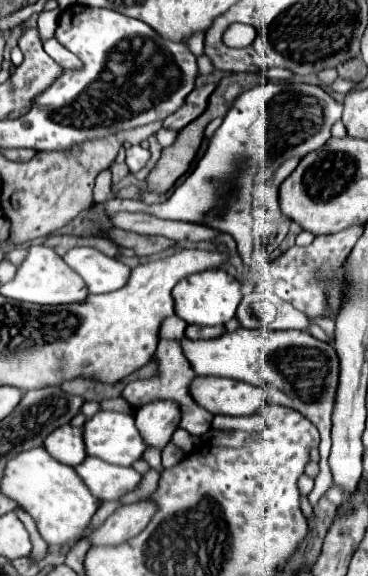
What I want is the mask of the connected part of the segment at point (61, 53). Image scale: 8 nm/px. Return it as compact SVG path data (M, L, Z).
M54 37L44 43L44 51L46 51L56 63L60 63L64 69L82 69L82 61L80 61L74 53L70 53L66 47L62 47Z

